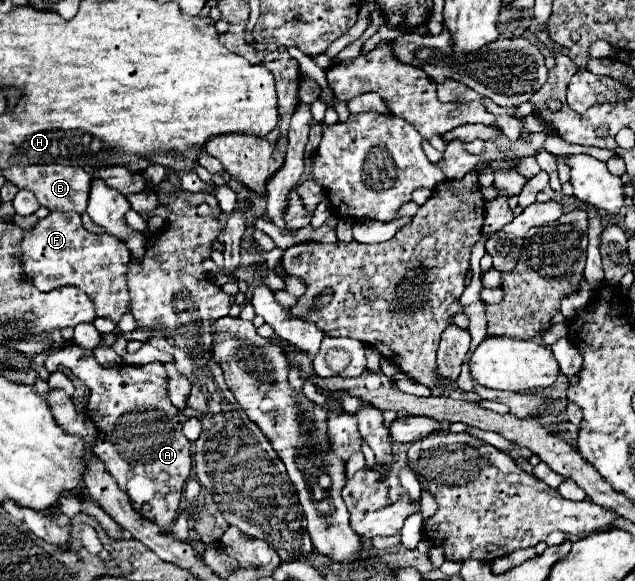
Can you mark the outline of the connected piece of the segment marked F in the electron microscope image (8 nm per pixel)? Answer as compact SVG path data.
M50 213L30 229L24 229L20 241L22 267L26 279L40 291L50 291L62 285L74 285L82 289L94 303L96 315L112 319L114 323L128 311L128 265L130 251L114 235L94 235L82 227L76 213Z

